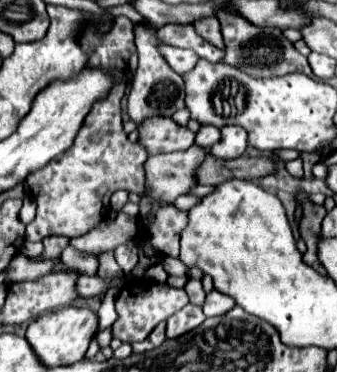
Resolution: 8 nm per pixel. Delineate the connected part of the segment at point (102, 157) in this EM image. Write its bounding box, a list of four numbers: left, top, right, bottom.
[26,83,148,241]

